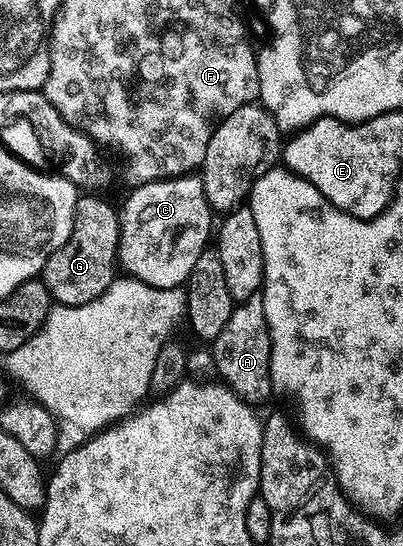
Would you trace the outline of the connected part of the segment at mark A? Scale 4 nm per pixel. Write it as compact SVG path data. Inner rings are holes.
M263 295L240 301L223 330L211 340L214 369L235 395L250 406L258 406L275 392L271 378L271 334L267 314L263 310Z

